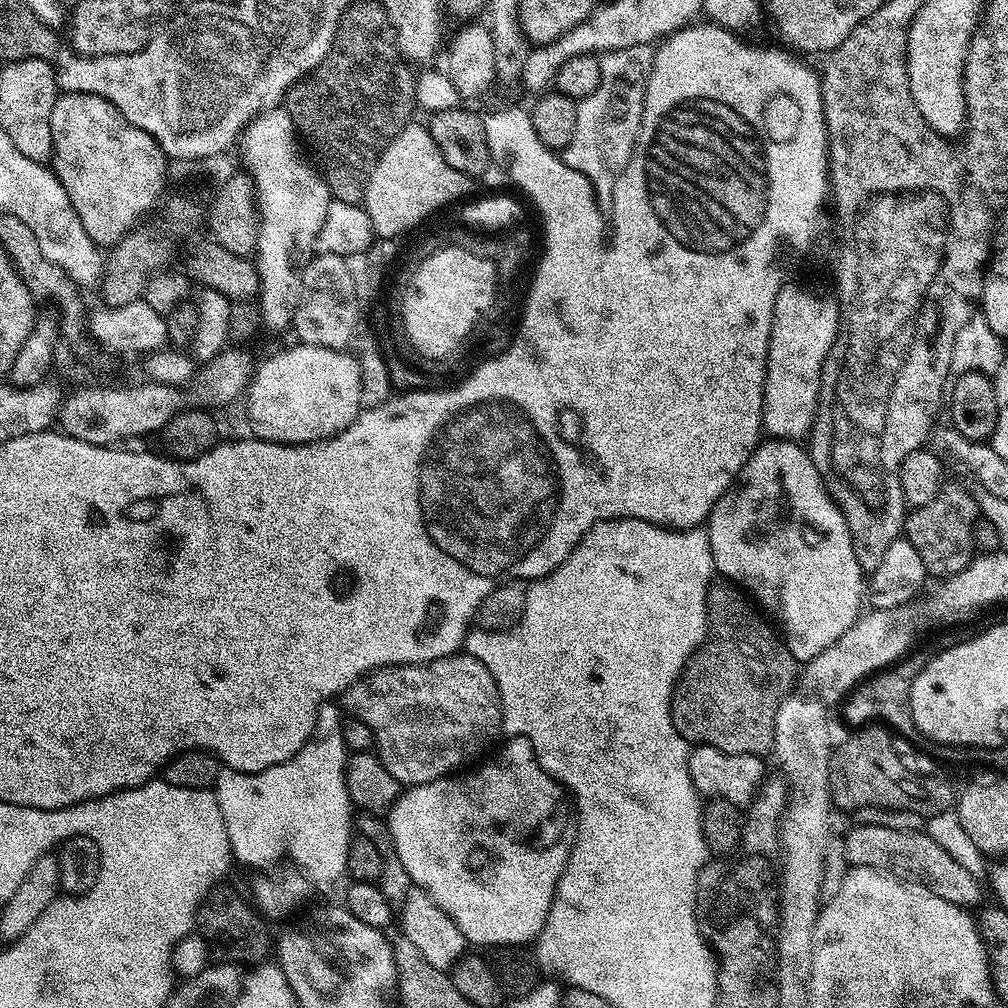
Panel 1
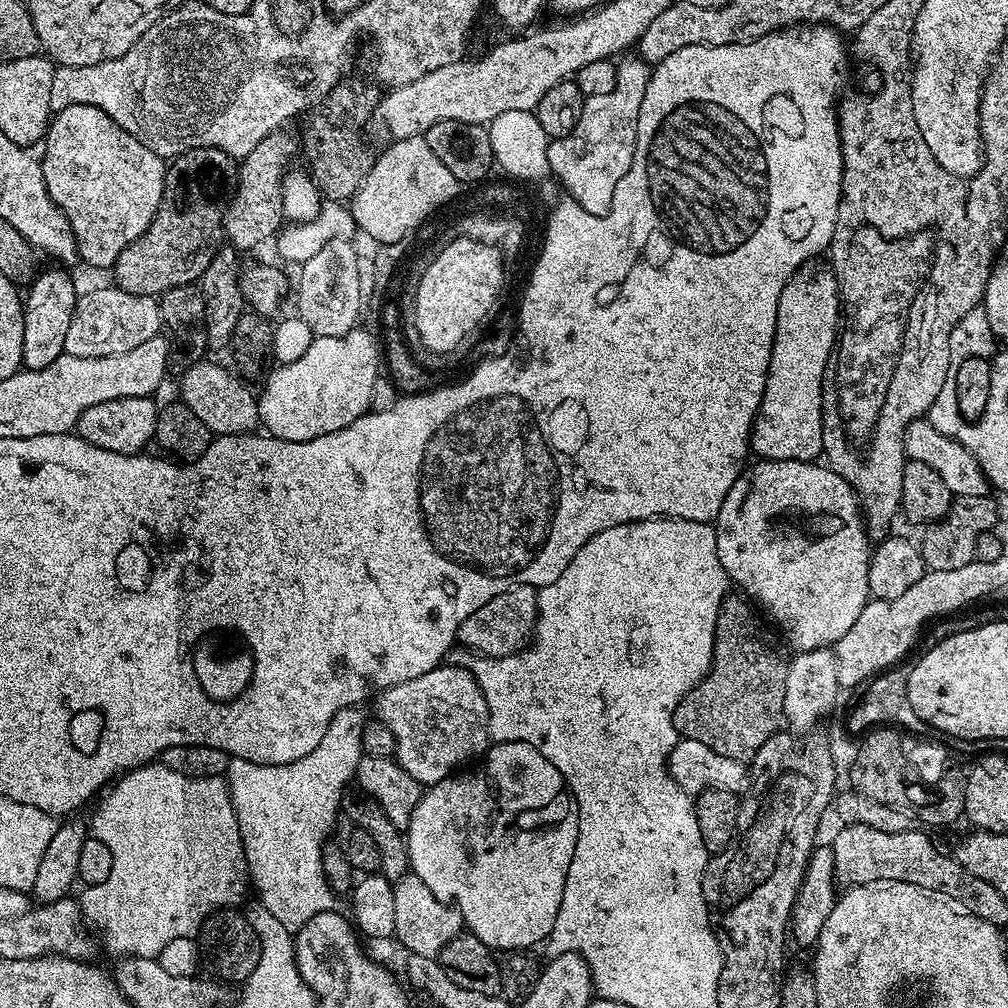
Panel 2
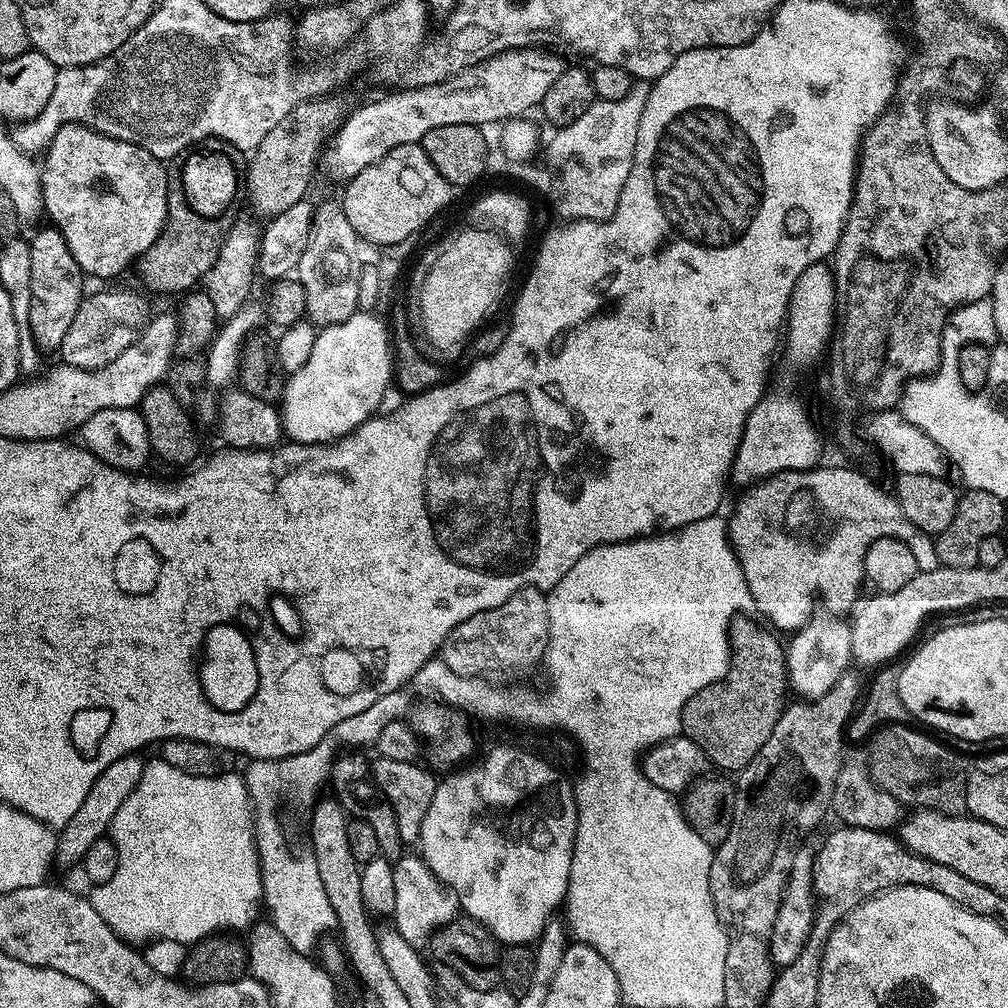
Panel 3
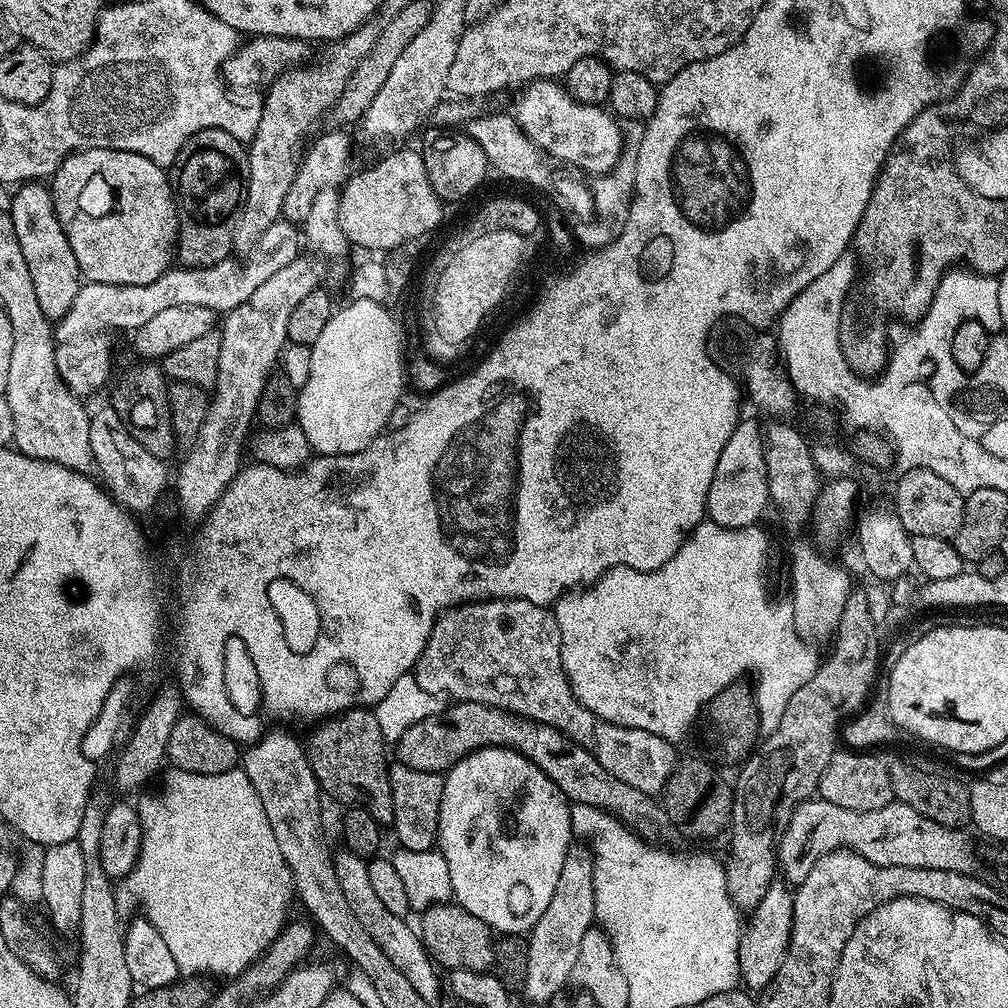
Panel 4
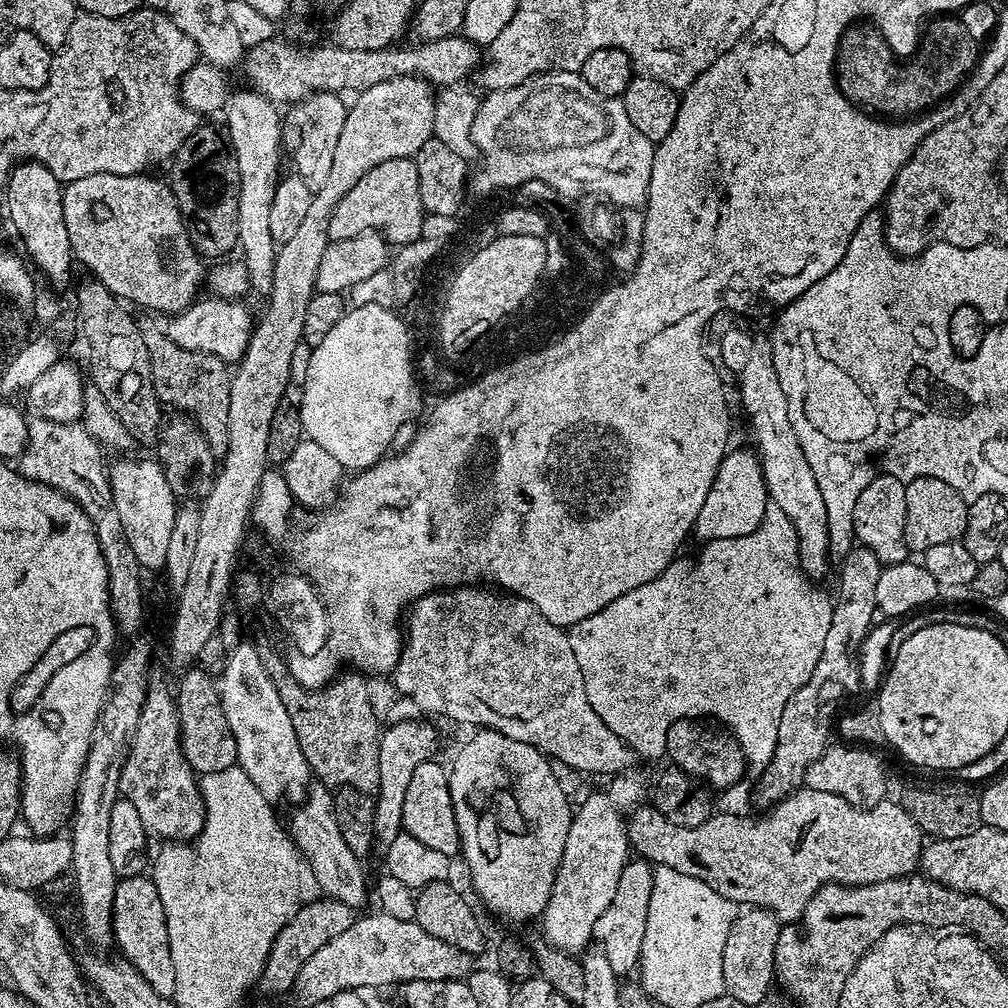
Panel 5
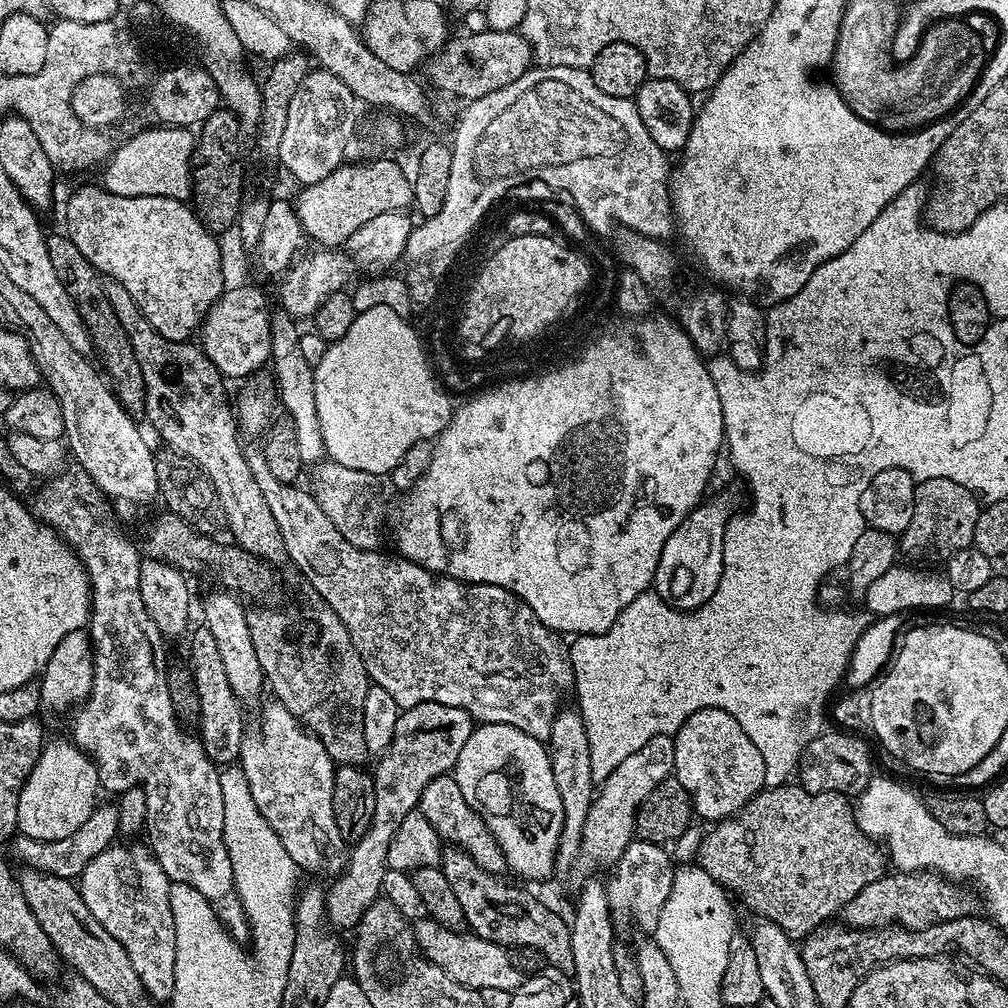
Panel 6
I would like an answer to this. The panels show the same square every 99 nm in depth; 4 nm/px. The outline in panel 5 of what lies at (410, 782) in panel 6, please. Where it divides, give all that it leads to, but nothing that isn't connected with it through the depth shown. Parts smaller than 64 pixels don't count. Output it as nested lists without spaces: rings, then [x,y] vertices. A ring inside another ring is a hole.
[[[427,719],[398,720],[385,727],[380,734],[378,750],[378,790],[374,794],[374,826],[376,839],[381,845],[388,845],[398,838],[402,830],[402,805],[406,798],[406,789],[410,786],[410,778],[414,770],[422,762],[433,759],[436,753],[436,728],[427,724]],[[319,899],[312,900],[309,904],[308,901],[301,903],[294,918],[290,918],[290,922],[282,928],[278,938],[274,940],[274,946],[266,958],[258,981],[258,988],[261,988],[266,995],[280,996],[283,992],[291,993],[295,989],[296,979],[302,966],[306,966],[306,962],[310,962],[310,957],[321,946],[326,946],[326,942],[330,942],[330,938],[338,938],[338,934],[350,930],[350,926],[356,921],[357,913],[350,906],[338,900]]]

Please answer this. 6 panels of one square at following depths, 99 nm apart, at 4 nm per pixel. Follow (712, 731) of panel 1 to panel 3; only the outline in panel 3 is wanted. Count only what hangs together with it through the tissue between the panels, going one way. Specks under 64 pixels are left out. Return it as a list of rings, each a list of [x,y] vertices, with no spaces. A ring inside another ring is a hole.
[[[748,618],[733,620],[730,629],[732,661],[718,682],[698,690],[682,709],[680,731],[697,746],[701,757],[708,756],[713,769],[737,774],[754,758],[774,731],[786,707],[786,652],[774,637]]]

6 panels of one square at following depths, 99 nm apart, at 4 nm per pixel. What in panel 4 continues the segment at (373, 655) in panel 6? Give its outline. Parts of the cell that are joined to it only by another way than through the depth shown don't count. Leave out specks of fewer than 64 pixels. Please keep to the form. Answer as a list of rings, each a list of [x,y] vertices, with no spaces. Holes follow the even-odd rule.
[[[474,600],[467,604],[450,608],[447,612],[442,612],[436,617],[434,626],[430,630],[430,638],[426,642],[426,646],[416,663],[414,675],[418,686],[422,686],[422,690],[426,690],[435,696],[441,698],[453,696],[451,699],[456,702],[469,700],[470,702],[478,702],[479,704],[489,704],[492,708],[500,708],[504,712],[514,712],[518,716],[523,716],[525,720],[533,720],[539,724],[556,728],[574,742],[578,742],[578,746],[590,750],[594,754],[594,758],[598,758],[598,762],[602,762],[603,768],[610,770],[610,774],[614,774],[614,778],[618,778],[618,782],[626,782],[626,786],[634,786],[634,790],[642,790],[642,794],[646,794],[647,796],[659,797],[663,793],[666,782],[672,777],[672,772],[678,763],[678,755],[676,756],[677,745],[671,740],[664,740],[662,737],[650,734],[646,730],[622,728],[617,724],[611,724],[602,718],[598,718],[590,710],[586,710],[586,706],[582,706],[582,702],[578,702],[578,698],[568,681],[568,675],[564,673],[561,646],[562,638],[558,630],[556,613],[551,607],[535,604],[534,602],[526,602],[525,600]]]

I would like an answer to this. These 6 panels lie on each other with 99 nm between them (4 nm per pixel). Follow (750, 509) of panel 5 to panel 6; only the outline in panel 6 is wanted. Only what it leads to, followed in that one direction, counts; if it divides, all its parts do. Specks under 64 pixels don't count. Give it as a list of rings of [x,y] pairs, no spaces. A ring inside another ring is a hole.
[[[736,489],[722,491],[697,505],[666,540],[659,555],[653,587],[656,594],[677,611],[692,611],[706,603],[721,581],[726,526],[737,515],[740,496]]]

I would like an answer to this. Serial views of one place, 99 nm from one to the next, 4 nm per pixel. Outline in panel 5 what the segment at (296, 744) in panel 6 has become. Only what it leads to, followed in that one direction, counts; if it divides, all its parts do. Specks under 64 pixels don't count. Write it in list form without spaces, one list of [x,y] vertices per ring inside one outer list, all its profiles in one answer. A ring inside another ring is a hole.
[[[324,786],[309,787],[304,801],[295,805],[292,821],[286,824],[293,843],[306,861],[306,868],[312,871],[316,884],[329,900],[338,900],[354,910],[360,910],[370,900],[370,880],[364,877],[361,857],[347,848],[342,834],[338,830],[338,822],[334,822],[333,793]]]

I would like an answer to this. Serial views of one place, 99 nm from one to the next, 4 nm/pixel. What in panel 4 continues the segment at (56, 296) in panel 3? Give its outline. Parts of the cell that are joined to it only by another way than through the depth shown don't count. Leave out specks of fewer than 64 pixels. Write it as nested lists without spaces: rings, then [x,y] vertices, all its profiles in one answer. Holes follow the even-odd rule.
[[[25,182],[11,193],[11,200],[14,232],[21,243],[30,278],[34,278],[38,306],[42,306],[42,314],[46,314],[48,320],[57,322],[70,310],[82,285],[78,258],[74,258],[66,230],[62,230],[62,222],[56,217],[51,187],[40,182]]]

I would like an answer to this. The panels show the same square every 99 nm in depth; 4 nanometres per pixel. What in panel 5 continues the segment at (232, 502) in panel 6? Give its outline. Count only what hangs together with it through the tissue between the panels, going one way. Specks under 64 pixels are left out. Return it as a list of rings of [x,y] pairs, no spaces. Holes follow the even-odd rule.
[[[145,327],[142,335],[148,351],[148,365],[154,382],[154,390],[156,396],[160,399],[161,405],[173,404],[176,407],[173,409],[177,413],[196,417],[196,424],[202,430],[202,434],[206,434],[212,451],[223,454],[228,445],[228,423],[230,422],[230,386],[232,385],[232,377],[229,365],[222,358],[210,356],[207,352],[185,350],[183,346],[178,346],[178,342],[174,342],[168,337],[167,331],[160,329],[159,332],[156,328]]]

